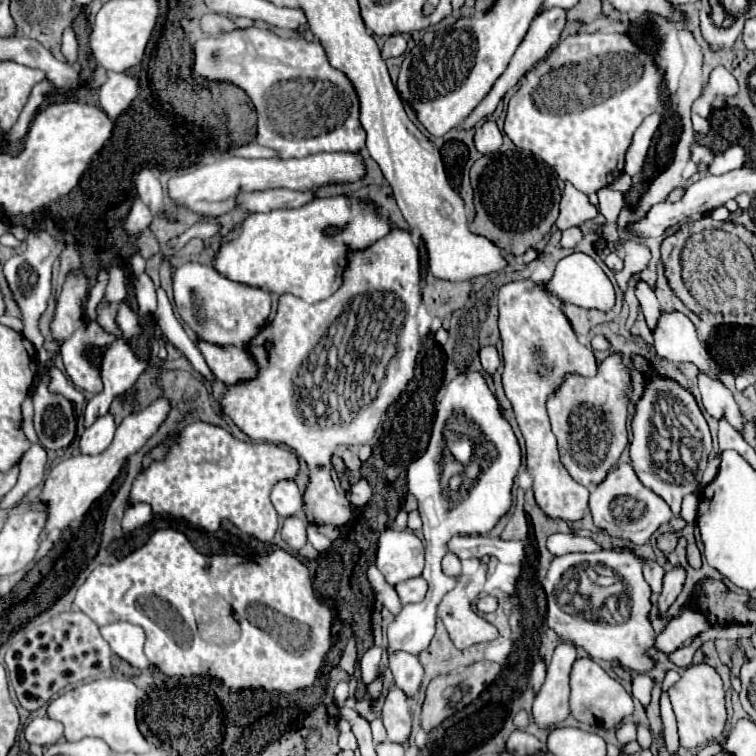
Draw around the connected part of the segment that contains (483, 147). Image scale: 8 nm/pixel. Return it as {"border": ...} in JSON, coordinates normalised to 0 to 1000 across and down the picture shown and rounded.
{"border":[[[643,159],[635,169],[630,169],[627,190],[635,204],[651,204],[664,193],[664,175],[651,159]]]}

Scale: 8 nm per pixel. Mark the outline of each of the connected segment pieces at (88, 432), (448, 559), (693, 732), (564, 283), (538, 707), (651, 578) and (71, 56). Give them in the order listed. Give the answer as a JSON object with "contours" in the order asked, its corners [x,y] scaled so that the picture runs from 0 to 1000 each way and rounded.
{"contours":[[[[138,548],[132,550],[119,566],[111,569],[111,574],[106,577],[106,598],[108,601],[116,601],[116,603],[124,603],[124,601],[132,601],[138,598],[148,579],[151,579],[151,569],[153,569],[153,561],[151,561],[151,553],[146,548]]],[[[590,733],[585,738],[585,757],[595,765],[606,765],[608,762],[608,741],[601,733]]],[[[934,876],[910,881],[899,899],[884,913],[894,955],[897,955],[897,971],[899,971],[899,987],[902,989],[918,989],[923,987],[921,979],[947,979],[960,960],[960,915],[955,907],[952,892]]],[[[757,333],[757,336],[746,339],[735,352],[733,365],[722,373],[722,381],[733,392],[738,392],[743,399],[762,402],[767,407],[786,407],[786,410],[804,413],[812,407],[812,399],[815,399],[815,389],[812,389],[812,378],[810,378],[807,368],[778,336],[770,336],[770,333]]],[[[743,847],[725,878],[722,899],[706,926],[706,952],[712,960],[730,960],[743,955],[754,944],[751,921],[754,921],[754,884],[762,873],[762,854],[751,847]]],[[[854,741],[852,762],[854,762],[854,770],[862,778],[862,786],[870,786],[876,780],[876,757],[878,757],[878,751],[873,746],[868,746],[865,741]]],[[[90,37],[90,40],[85,42],[85,53],[82,53],[82,74],[85,74],[87,85],[93,85],[93,87],[101,85],[101,63],[103,63],[101,48],[98,48],[95,37]]]]}

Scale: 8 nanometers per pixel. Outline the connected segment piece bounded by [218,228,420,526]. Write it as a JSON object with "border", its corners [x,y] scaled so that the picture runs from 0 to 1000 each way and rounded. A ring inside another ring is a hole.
{"border":[[[519,302],[487,328],[460,328],[458,339],[460,349],[452,357],[452,378],[437,394],[418,402],[405,402],[394,394],[370,394],[365,418],[328,455],[341,495],[302,508],[288,526],[291,545],[331,582],[378,587],[405,611],[407,638],[397,683],[439,696],[458,693],[466,685],[466,675],[458,656],[447,653],[442,643],[437,603],[450,587],[484,587],[495,581],[505,548],[545,503],[556,460],[550,426],[556,402],[556,333],[545,317],[545,307]],[[347,442],[354,450],[344,450]],[[394,487],[405,524],[421,521],[421,529],[410,537],[410,548],[418,548],[418,553],[431,550],[429,558],[410,558],[394,550],[394,534],[384,524]]]}

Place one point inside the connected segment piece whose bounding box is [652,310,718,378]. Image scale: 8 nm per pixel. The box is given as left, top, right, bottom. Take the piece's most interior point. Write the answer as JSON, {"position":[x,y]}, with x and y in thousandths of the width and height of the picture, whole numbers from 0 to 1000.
{"position":[893,447]}

